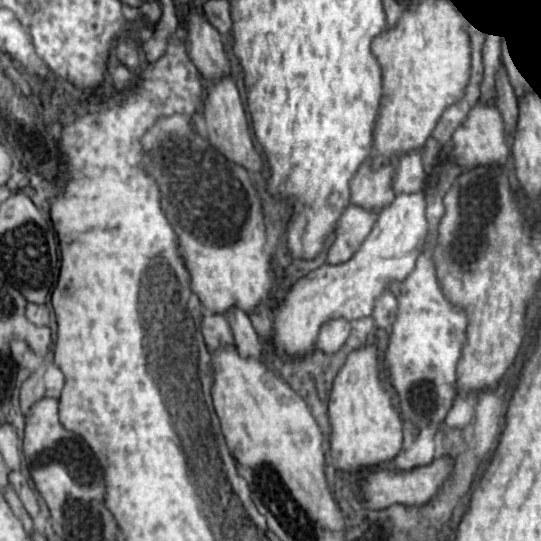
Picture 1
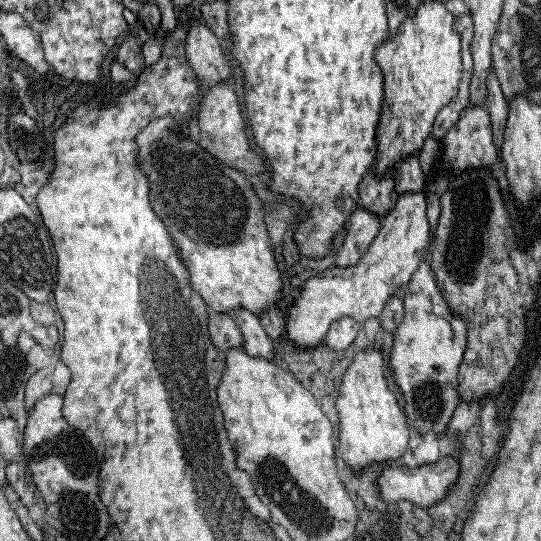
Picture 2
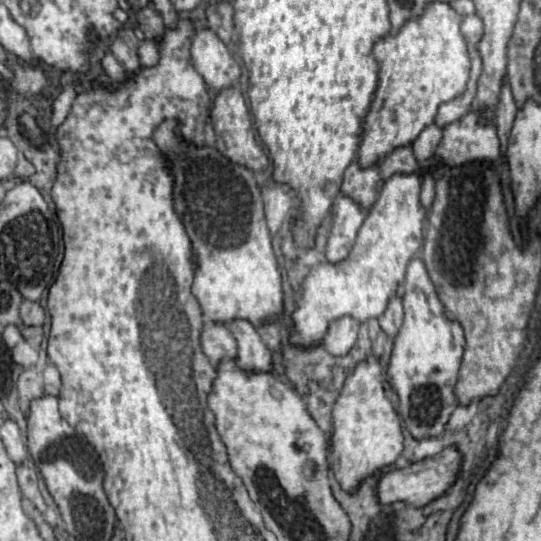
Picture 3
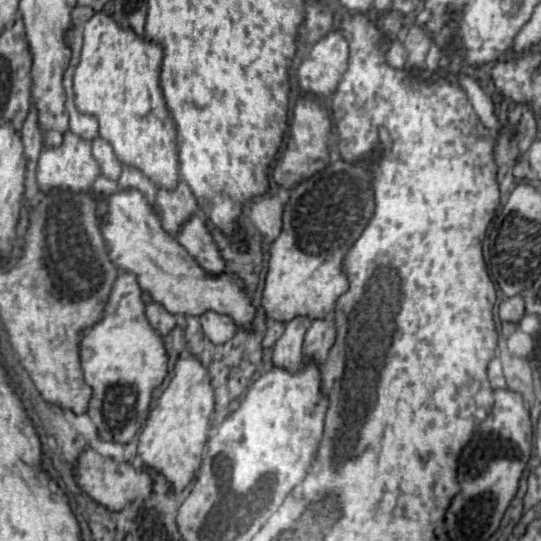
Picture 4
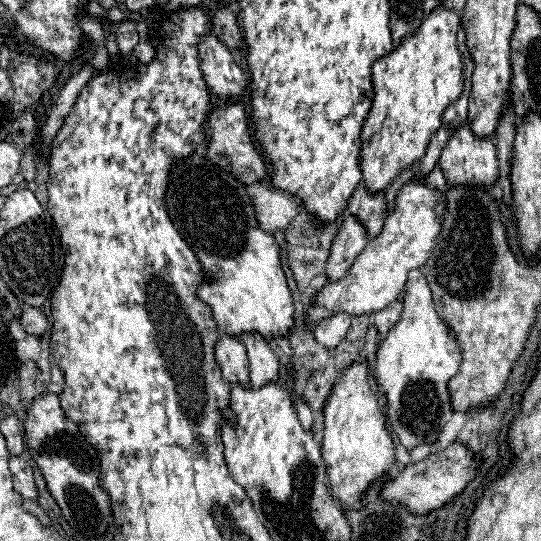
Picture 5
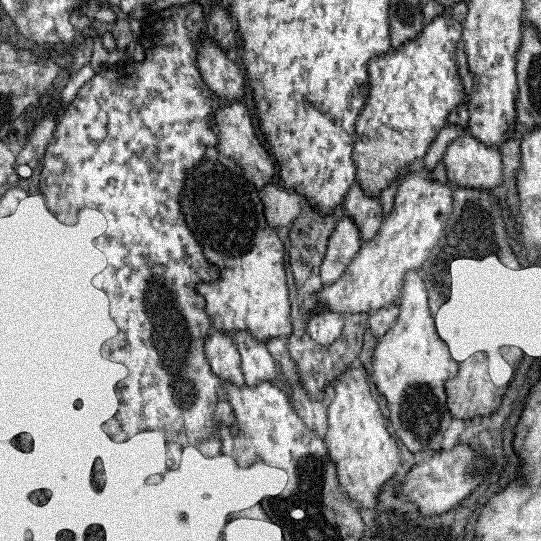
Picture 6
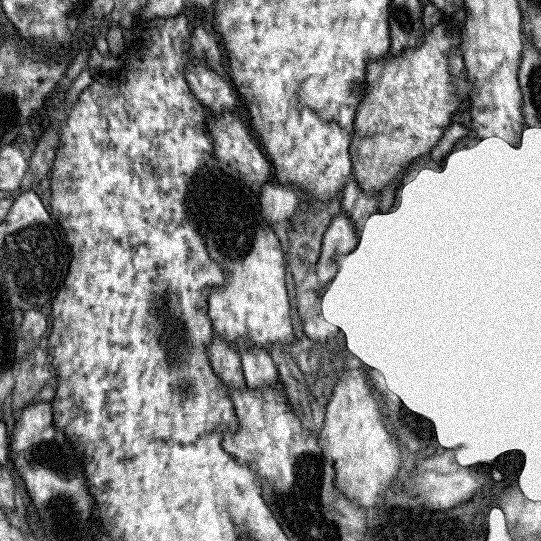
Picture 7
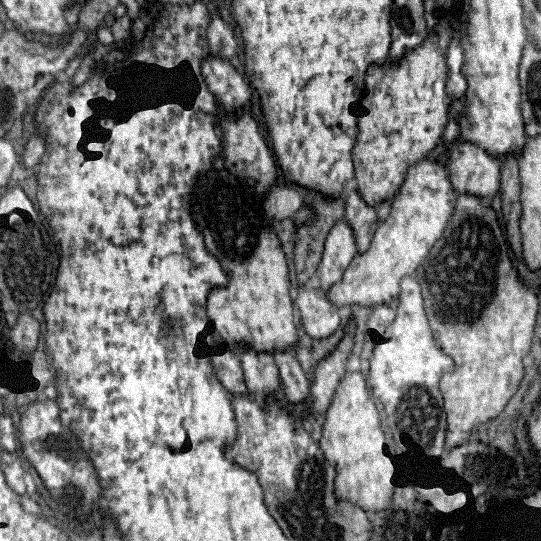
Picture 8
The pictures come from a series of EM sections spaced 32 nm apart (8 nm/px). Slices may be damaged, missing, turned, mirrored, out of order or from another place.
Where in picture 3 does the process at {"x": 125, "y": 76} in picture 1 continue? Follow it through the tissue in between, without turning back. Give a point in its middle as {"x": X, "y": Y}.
{"x": 115, "y": 71}

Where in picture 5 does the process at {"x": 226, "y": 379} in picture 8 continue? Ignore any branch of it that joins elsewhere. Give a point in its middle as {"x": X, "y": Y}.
{"x": 231, "y": 354}

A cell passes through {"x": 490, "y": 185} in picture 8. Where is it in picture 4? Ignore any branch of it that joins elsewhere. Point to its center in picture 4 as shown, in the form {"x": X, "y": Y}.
{"x": 70, "y": 166}

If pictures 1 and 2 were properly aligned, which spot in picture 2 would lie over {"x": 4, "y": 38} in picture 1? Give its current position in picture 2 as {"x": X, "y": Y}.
{"x": 14, "y": 44}

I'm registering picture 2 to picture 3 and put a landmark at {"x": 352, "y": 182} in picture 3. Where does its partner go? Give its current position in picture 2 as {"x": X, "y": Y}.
{"x": 367, "y": 198}

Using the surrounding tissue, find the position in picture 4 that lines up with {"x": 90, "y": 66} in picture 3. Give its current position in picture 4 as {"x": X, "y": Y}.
{"x": 451, "y": 65}

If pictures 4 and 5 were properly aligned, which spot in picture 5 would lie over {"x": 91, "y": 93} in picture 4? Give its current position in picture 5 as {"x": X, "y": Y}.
{"x": 447, "y": 82}

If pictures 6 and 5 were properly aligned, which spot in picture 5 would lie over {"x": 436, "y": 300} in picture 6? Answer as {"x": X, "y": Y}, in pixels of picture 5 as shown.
{"x": 438, "y": 299}

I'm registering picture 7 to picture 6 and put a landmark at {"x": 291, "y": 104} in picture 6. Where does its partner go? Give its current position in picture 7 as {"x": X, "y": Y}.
{"x": 283, "y": 106}

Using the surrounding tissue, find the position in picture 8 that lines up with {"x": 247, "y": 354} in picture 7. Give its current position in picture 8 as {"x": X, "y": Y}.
{"x": 247, "y": 352}

